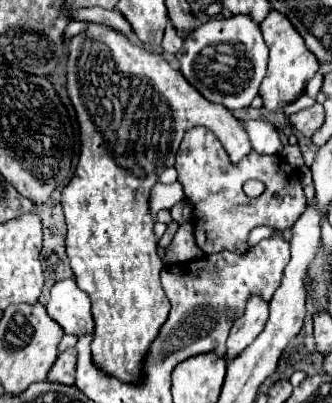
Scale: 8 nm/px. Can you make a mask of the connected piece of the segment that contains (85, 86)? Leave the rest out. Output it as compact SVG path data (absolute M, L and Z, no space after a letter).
M89 23L85 31L67 41L67 95L77 113L81 133L81 153L73 179L61 193L61 205L67 221L67 257L75 273L77 285L91 297L95 339L91 343L93 359L105 373L131 383L141 379L141 359L157 335L165 315L169 315L169 299L163 293L159 273L163 261L157 253L153 233L153 215L149 209L149 191L157 175L175 163L175 153L187 129L203 125L215 133L233 161L253 151L241 121L221 105L209 103L189 85L179 69L157 51L133 45L113 27Z

